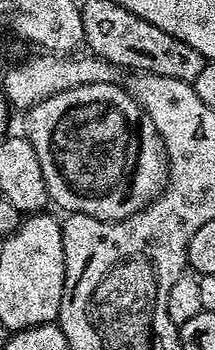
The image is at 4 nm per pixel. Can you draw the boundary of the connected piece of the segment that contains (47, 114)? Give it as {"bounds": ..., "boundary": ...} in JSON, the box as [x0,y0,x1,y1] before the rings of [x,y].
{"bounds":[25,82,165,221],"boundary":[[[93,82],[51,94],[26,110],[25,117],[25,136],[33,143],[33,151],[37,151],[50,204],[64,209],[64,214],[80,213],[102,221],[120,221],[144,209],[162,190],[165,180],[163,144],[149,115],[140,110],[122,84]]]}

